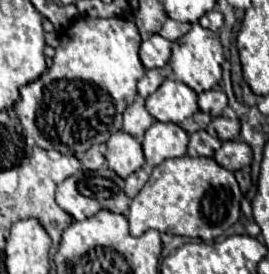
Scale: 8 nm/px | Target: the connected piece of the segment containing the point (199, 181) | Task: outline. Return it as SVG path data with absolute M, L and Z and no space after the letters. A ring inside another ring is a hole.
M180 156L180 158L164 160L162 164L158 164L152 170L146 186L130 202L130 214L128 214L130 234L140 236L146 230L158 230L158 232L178 234L178 236L188 236L188 238L214 240L214 238L222 236L238 220L238 216L240 216L240 202L238 201L243 197L234 174L230 170L218 166L218 162L214 162L214 158Z

